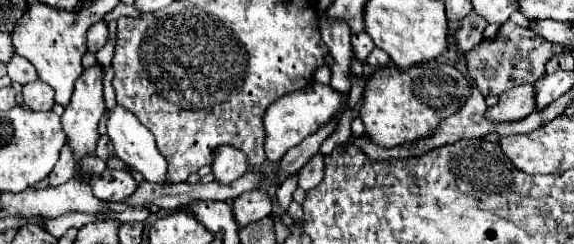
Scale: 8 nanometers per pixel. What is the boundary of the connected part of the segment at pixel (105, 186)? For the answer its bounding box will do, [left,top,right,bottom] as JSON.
[90,168,138,202]

